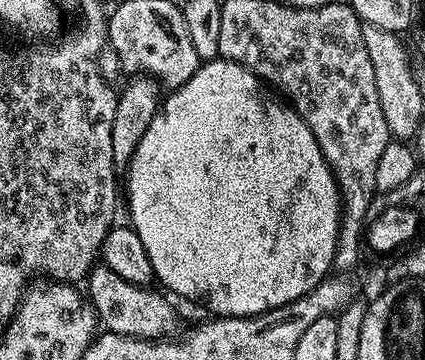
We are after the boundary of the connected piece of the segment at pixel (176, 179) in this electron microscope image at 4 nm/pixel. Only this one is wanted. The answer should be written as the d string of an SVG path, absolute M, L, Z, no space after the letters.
M224 59L204 62L195 71L195 75L187 79L187 83L172 90L164 98L155 119L151 119L151 127L147 127L139 147L135 147L135 155L129 161L128 170L123 177L123 193L124 196L125 193L129 196L128 220L139 239L143 239L147 259L151 259L154 278L158 282L161 280L170 294L178 293L189 301L198 301L210 309L210 314L219 317L254 317L298 301L330 276L337 250L337 236L341 226L341 193L329 170L327 159L311 127L307 127L292 104L284 100L276 101L273 97L265 98L261 88L263 85L257 76L239 63Z

